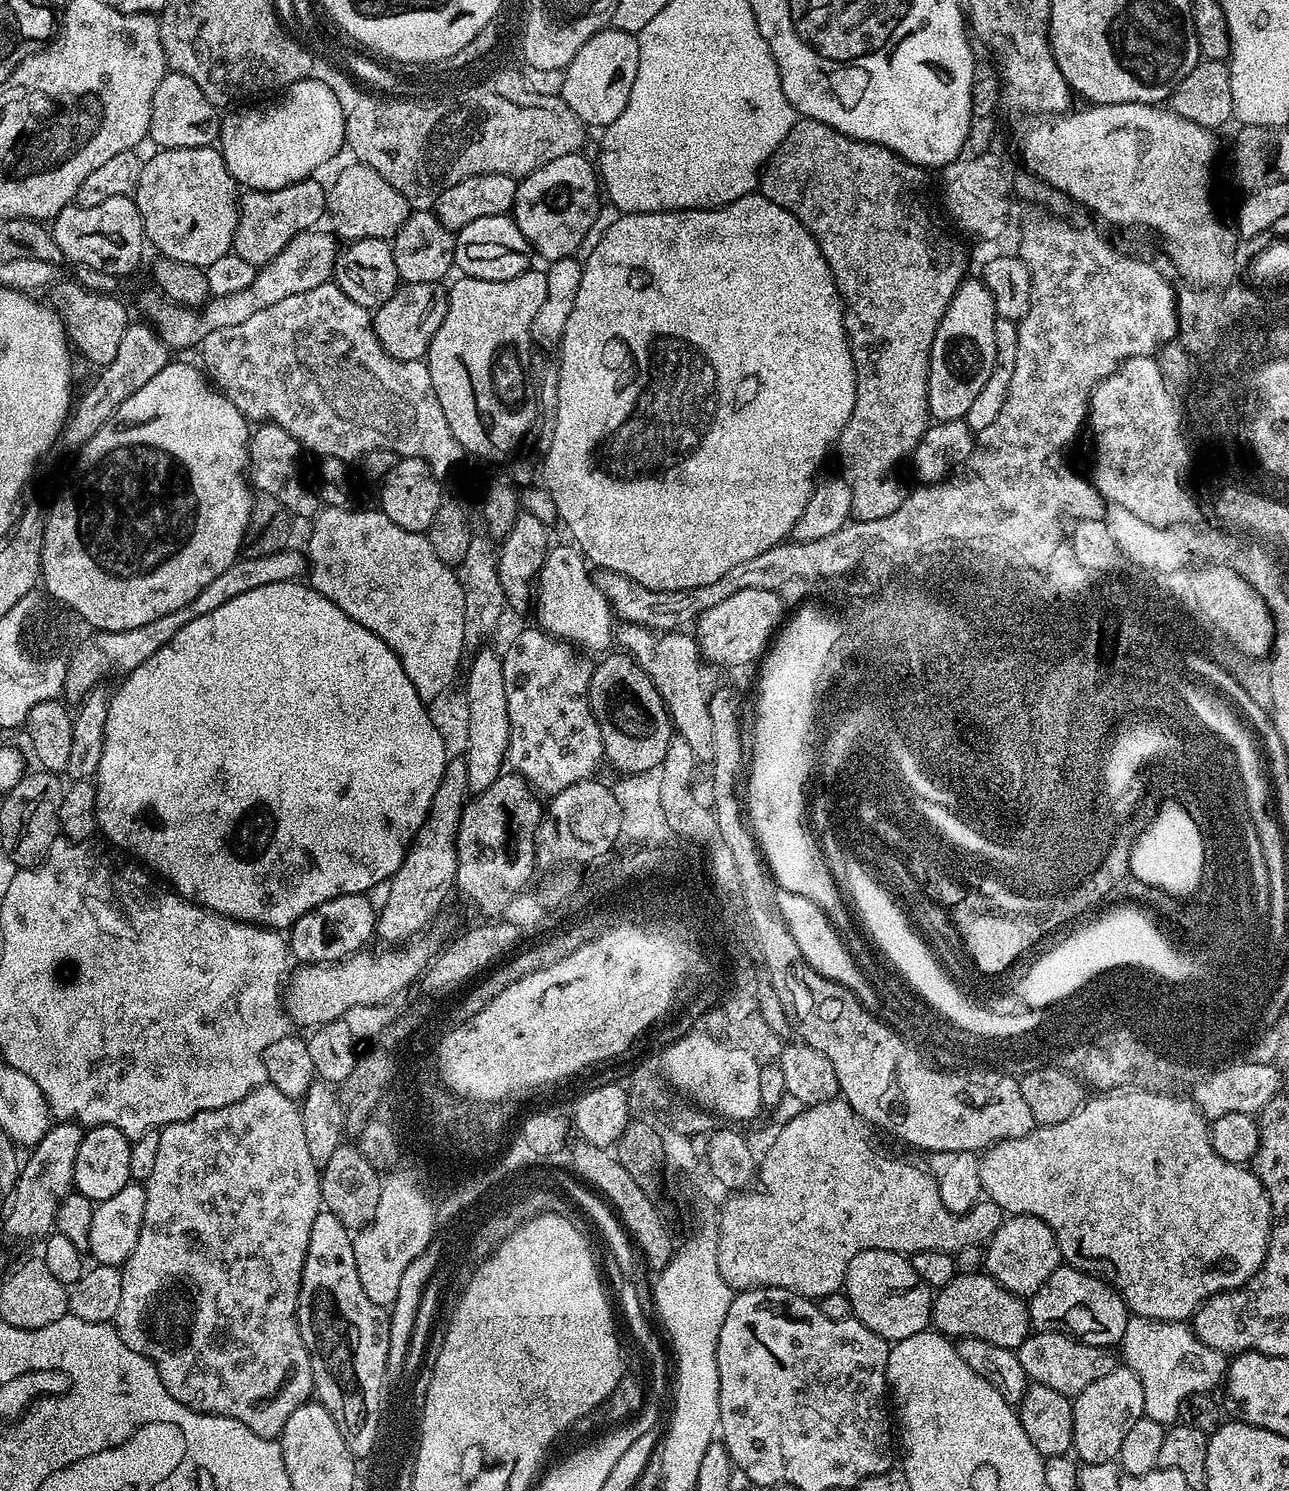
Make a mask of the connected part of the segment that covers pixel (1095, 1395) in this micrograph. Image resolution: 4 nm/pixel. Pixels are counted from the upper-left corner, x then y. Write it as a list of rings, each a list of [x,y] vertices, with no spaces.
[[[1118,1366],[1110,1374],[1098,1378],[1098,1382],[1086,1386],[1073,1399],[1073,1453],[1076,1456],[1078,1454],[1077,1459],[1085,1465],[1115,1461],[1130,1426],[1134,1426],[1134,1422],[1138,1422],[1144,1415],[1143,1382],[1131,1368]]]

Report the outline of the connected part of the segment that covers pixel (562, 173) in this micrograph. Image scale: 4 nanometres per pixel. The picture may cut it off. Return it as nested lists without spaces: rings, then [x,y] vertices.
[[[584,154],[554,158],[554,162],[546,162],[546,166],[534,170],[517,183],[514,219],[520,228],[520,233],[528,239],[529,245],[535,251],[537,248],[545,256],[545,261],[560,260],[563,256],[579,253],[584,235],[591,230],[592,223],[600,212],[600,196],[602,200],[602,188],[598,183],[598,172],[593,161],[591,164]]]

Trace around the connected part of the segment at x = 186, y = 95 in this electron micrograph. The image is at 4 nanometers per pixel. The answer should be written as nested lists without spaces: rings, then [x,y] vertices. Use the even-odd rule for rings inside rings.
[[[169,71],[158,82],[158,90],[154,90],[154,102],[152,103],[152,113],[150,114],[150,126],[148,136],[156,143],[157,149],[166,148],[210,148],[219,141],[222,116],[219,116],[217,105],[211,104],[202,94],[198,82],[181,72]]]

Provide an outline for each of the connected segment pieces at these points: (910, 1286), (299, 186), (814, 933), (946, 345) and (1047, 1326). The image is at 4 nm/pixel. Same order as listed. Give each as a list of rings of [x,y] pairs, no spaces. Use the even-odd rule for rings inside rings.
[[[862,1250],[862,1254],[854,1254],[850,1266],[846,1266],[842,1291],[850,1302],[852,1316],[886,1341],[929,1331],[934,1290],[922,1282],[907,1255],[890,1250]]]
[[[316,178],[299,180],[296,183],[280,188],[280,196],[276,196],[276,220],[268,224],[268,220],[260,220],[260,208],[264,208],[264,200],[260,200],[260,191],[248,190],[239,197],[240,217],[236,233],[232,239],[232,252],[246,258],[246,262],[260,266],[260,232],[288,232],[293,236],[317,227],[320,215],[326,212],[326,188]],[[264,224],[264,228],[260,228]]]
[[[779,887],[772,892],[772,901],[776,904],[780,917],[786,922],[790,934],[794,934],[794,942],[798,942],[798,950],[810,967],[818,970],[818,974],[846,986],[865,1006],[872,1006],[872,1003],[878,1000],[876,990],[865,987],[863,980],[857,976],[858,966],[854,964],[853,959],[845,956],[844,938],[840,936],[822,909],[809,899]]]
[[[965,279],[944,311],[944,316],[936,326],[936,337],[928,359],[928,411],[937,421],[958,420],[967,417],[970,402],[978,398],[982,386],[992,373],[992,365],[996,359],[994,346],[994,326],[998,319],[996,303],[983,279]]]
[[[1071,1266],[1056,1268],[1027,1305],[1028,1322],[1035,1331],[1065,1332],[1084,1344],[1106,1349],[1121,1343],[1130,1319],[1128,1305],[1107,1280]]]

